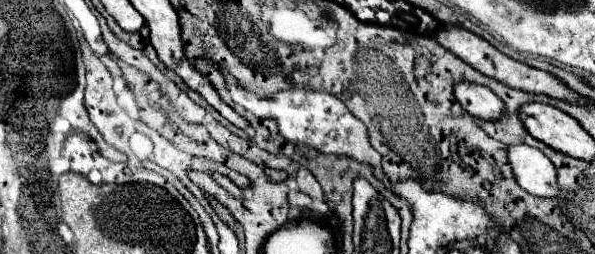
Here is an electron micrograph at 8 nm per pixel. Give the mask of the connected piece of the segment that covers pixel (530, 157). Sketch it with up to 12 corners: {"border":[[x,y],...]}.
{"border":[[529,145],[509,147],[517,183],[557,197],[557,169]]}

